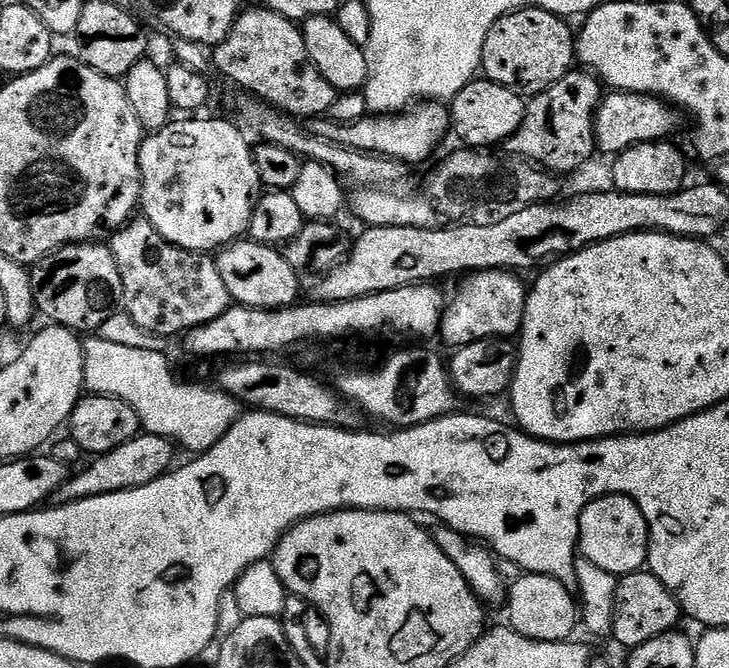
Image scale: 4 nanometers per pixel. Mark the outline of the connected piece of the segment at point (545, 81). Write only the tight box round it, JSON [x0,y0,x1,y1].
[482,8,576,98]

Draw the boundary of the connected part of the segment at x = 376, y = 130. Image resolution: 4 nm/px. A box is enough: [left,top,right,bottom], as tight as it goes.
[310,102,452,166]

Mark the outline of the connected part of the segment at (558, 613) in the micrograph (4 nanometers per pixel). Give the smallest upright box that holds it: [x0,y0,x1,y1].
[506,574,578,642]

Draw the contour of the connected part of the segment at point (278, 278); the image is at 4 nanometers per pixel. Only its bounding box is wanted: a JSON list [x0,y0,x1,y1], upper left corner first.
[215,238,301,308]

